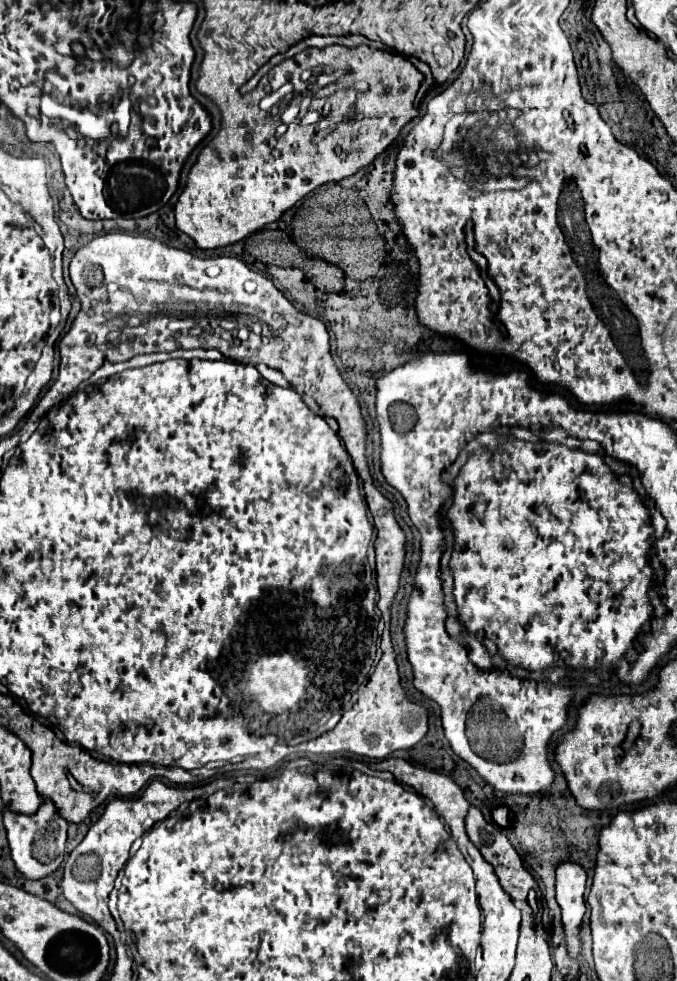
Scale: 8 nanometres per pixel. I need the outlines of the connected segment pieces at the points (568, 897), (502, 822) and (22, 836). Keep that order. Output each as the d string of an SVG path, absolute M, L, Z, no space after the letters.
M563 862L557 866L557 902L563 910L563 934L567 954L577 960L581 956L581 924L587 912L585 906L585 870L575 862Z
M499 806L499 808L493 810L493 818L495 818L495 822L497 822L499 826L503 826L503 828L511 826L511 816L513 816L513 812L511 812L509 808L505 808L505 806Z
M41 798L39 810L35 814L19 814L13 810L3 810L3 822L7 828L7 840L11 848L11 858L19 872L27 878L37 880L45 878L47 874L55 872L65 856L65 842L67 842L67 828L69 822L59 814L53 800Z

